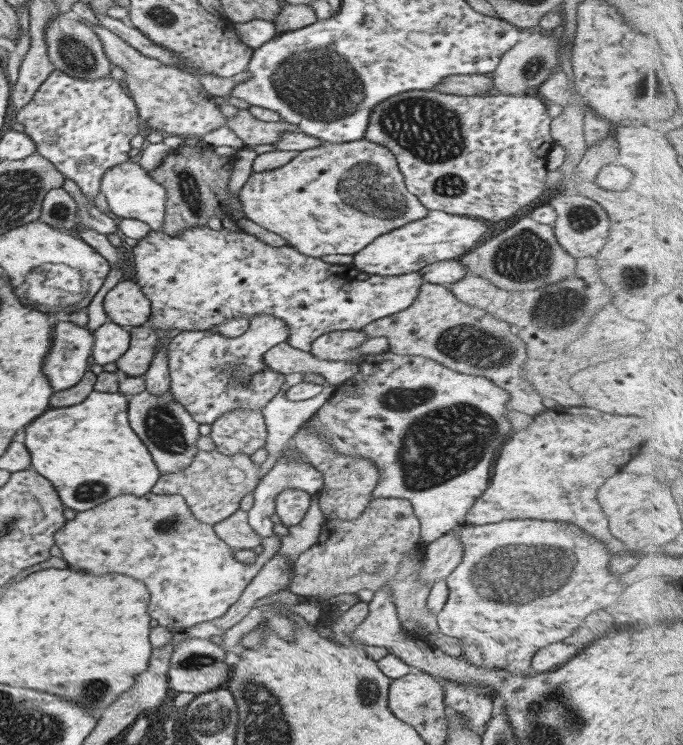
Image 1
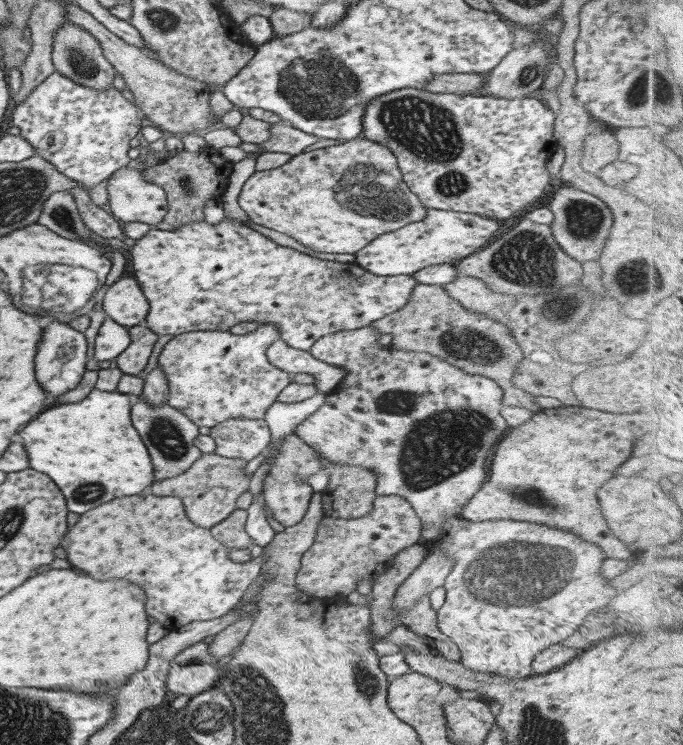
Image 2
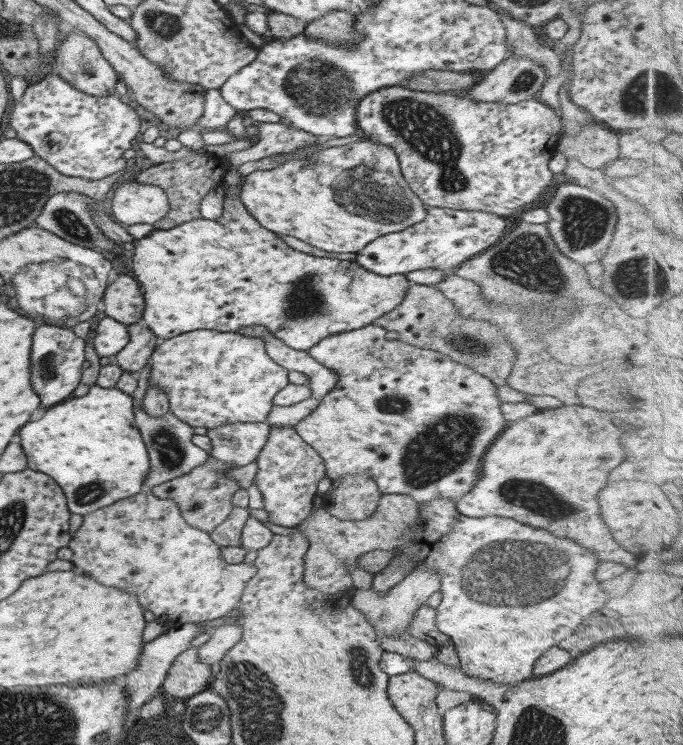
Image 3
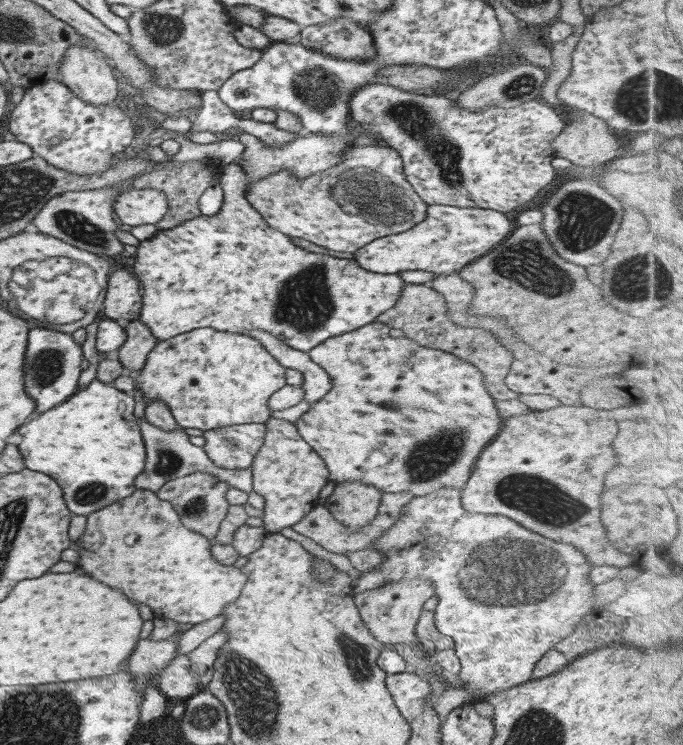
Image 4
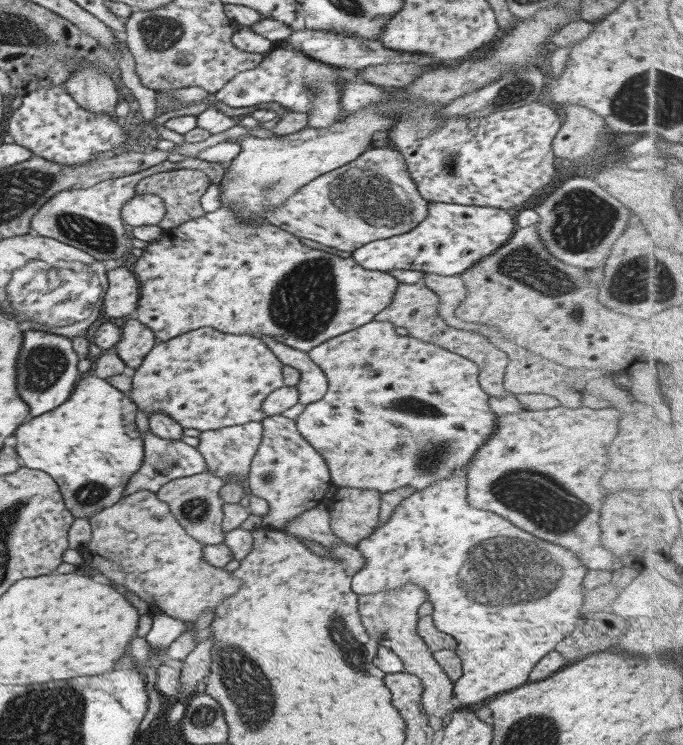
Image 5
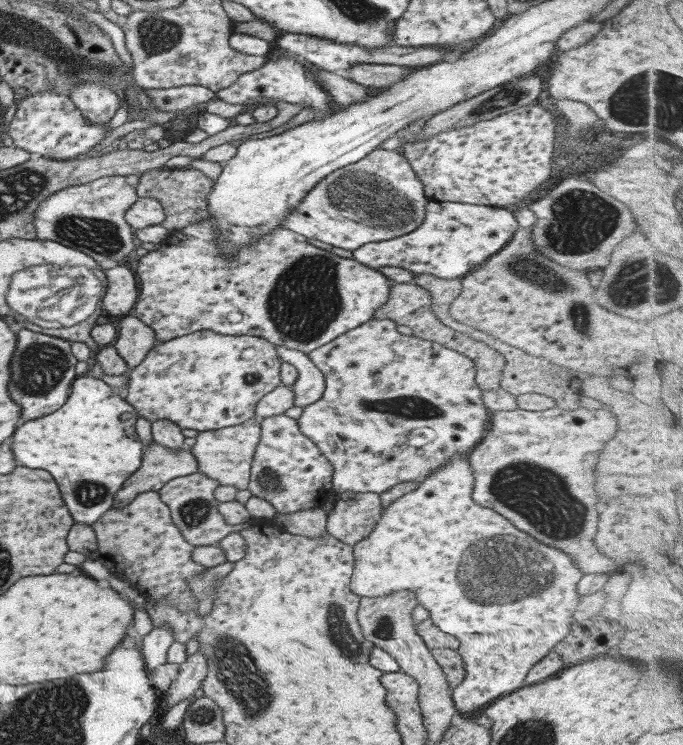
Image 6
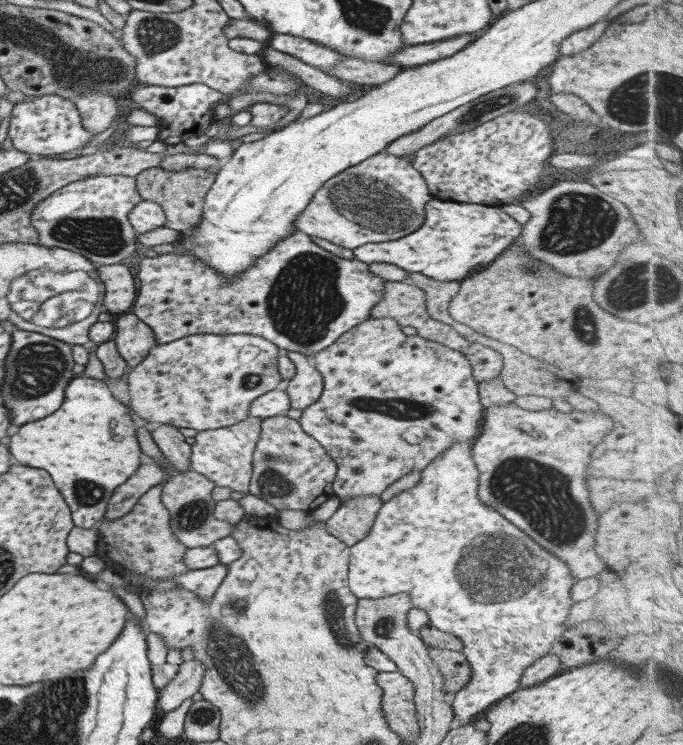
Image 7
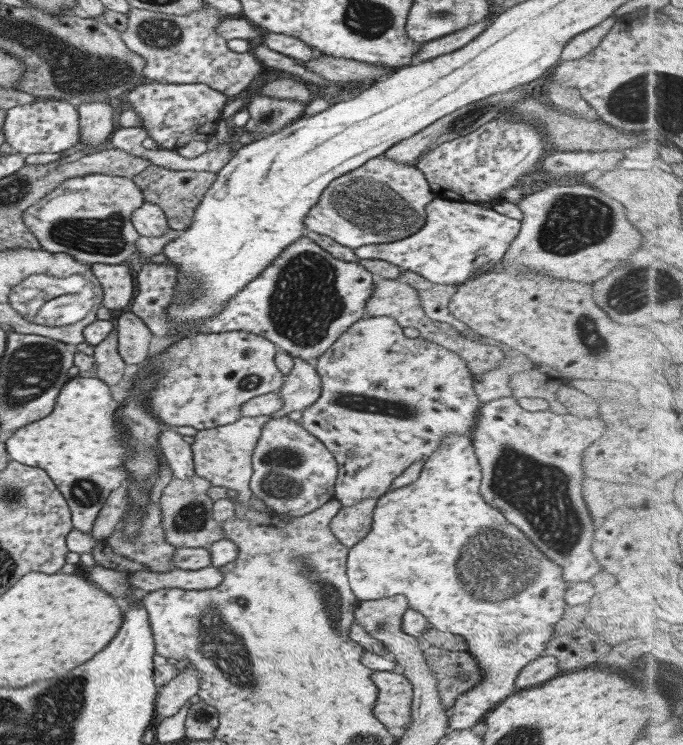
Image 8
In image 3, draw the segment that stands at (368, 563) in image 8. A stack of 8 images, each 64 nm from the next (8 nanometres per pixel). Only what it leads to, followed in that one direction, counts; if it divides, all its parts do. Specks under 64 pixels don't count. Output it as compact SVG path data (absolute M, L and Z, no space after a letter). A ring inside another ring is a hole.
M435 498L431 502L425 502L425 506L417 505L417 522L411 526L411 536L407 544L397 548L396 552L404 553L409 556L413 566L412 570L419 570L419 567L429 567L439 573L439 593L441 602L435 608L435 626L439 632L448 636L450 642L457 651L459 668L463 673L471 677L489 679L499 685L513 686L519 681L532 677L532 668L535 659L539 658L551 646L556 645L560 640L565 640L578 627L586 626L586 620L590 613L596 611L601 604L606 604L610 599L607 594L599 587L599 581L593 577L593 572L598 565L597 557L593 551L580 547L579 544L567 537L557 537L549 531L529 525L521 524L516 520L503 517L483 517L469 518L459 514L456 505L449 502L447 498Z

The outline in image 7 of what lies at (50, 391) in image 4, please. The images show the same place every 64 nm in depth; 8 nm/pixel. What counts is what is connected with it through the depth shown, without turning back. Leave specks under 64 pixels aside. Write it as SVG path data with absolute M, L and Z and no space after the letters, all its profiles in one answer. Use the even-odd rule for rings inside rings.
M21 329L12 331L10 336L11 350L5 360L7 380L3 380L3 402L13 414L13 424L19 426L31 420L39 420L61 406L63 390L75 377L71 374L75 363L69 344Z

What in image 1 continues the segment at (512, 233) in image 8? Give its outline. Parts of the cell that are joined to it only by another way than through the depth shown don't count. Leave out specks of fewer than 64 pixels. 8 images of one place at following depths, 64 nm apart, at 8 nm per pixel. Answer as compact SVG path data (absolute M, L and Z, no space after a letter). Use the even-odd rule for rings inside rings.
M427 211L423 218L374 238L353 255L352 266L361 272L377 276L397 276L419 271L428 264L461 258L461 255L473 248L475 242L481 240L483 236L486 238L486 232L491 229L489 223L471 216Z

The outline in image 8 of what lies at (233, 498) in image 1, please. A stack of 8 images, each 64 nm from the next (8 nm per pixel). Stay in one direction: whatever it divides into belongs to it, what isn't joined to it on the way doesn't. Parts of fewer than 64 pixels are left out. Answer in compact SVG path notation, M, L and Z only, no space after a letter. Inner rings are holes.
M193 475L184 480L171 478L163 487L157 505L161 509L161 527L167 543L176 547L201 548L223 539L223 529L211 514L212 500L207 495L209 486L207 480Z

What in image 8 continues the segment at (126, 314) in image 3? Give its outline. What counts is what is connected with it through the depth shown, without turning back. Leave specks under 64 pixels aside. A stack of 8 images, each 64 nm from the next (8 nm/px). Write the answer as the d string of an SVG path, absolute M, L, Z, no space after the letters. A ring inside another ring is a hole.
M89 264L103 295L101 304L109 311L123 310L133 298L133 278L121 264Z

